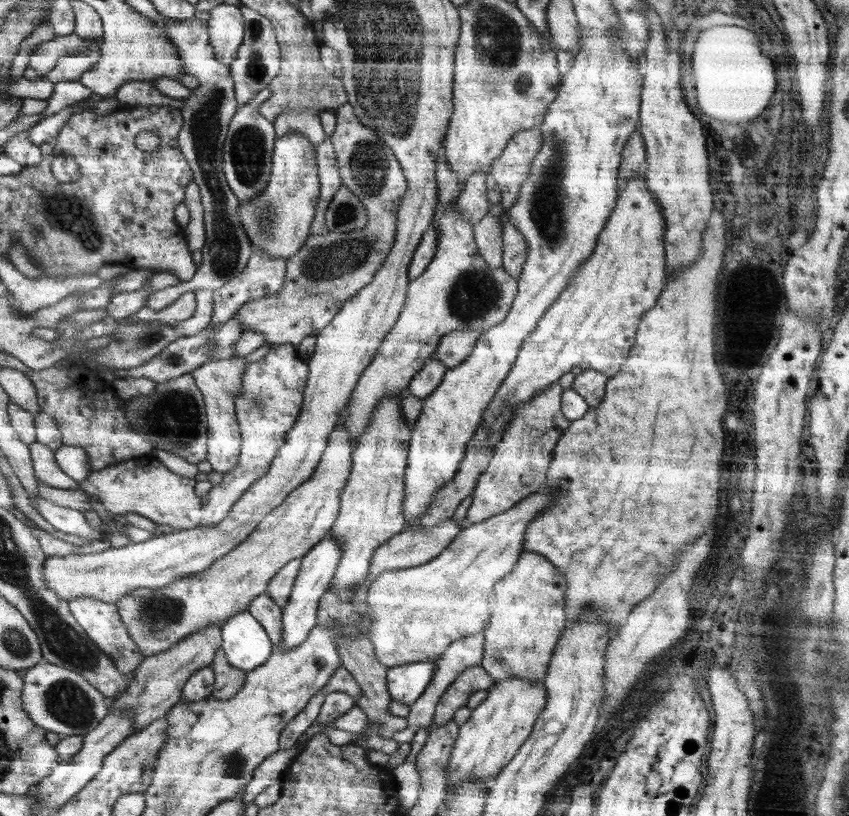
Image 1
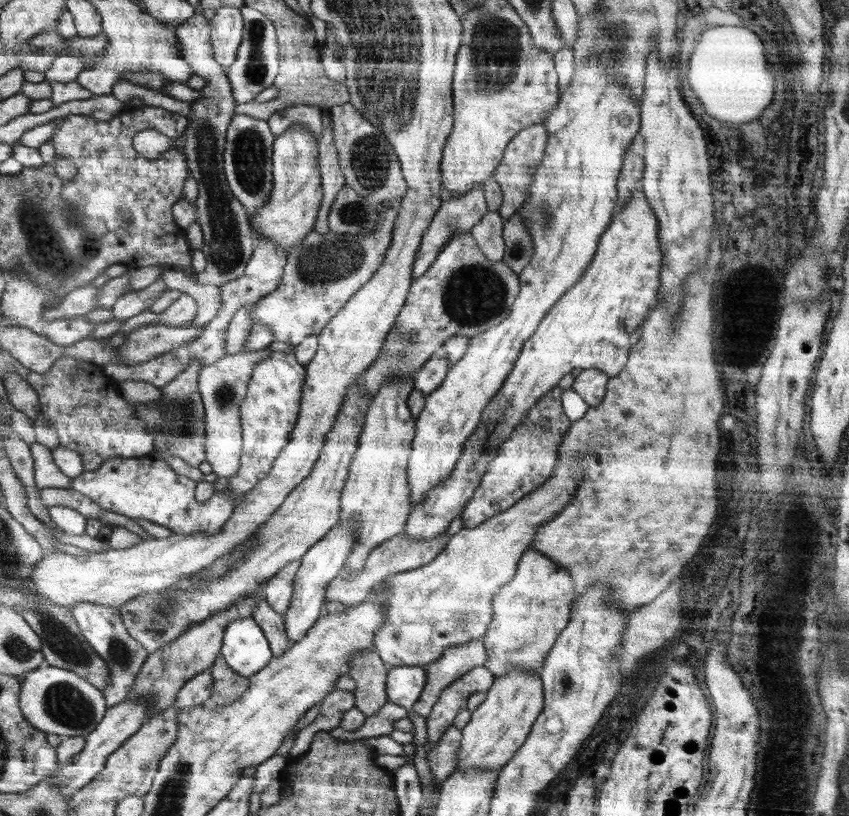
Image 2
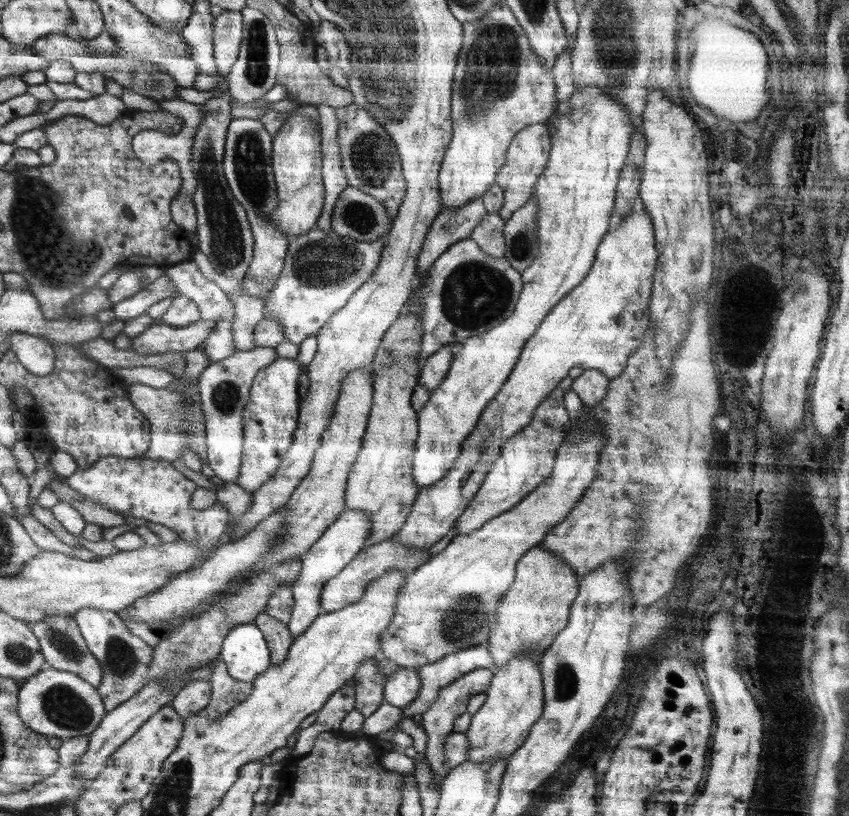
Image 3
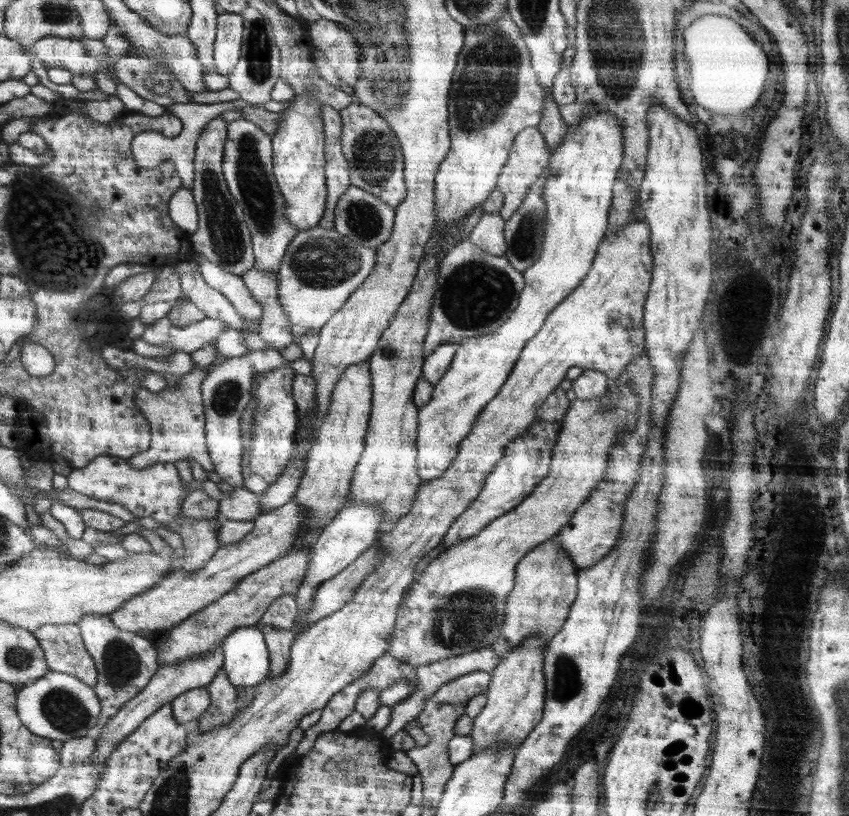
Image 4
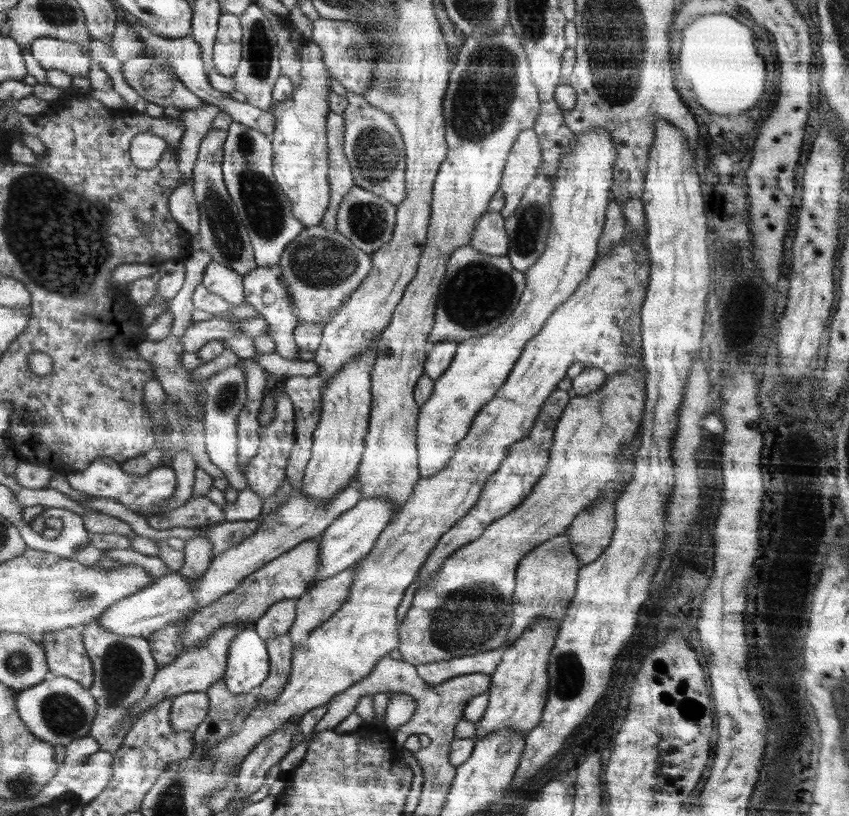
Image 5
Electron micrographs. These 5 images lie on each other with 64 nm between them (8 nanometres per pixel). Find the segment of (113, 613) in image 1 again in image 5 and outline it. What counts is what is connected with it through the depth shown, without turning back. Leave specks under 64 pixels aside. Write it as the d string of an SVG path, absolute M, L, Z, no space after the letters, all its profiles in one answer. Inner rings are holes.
M97 619L82 625L82 628L85 649L93 661L94 682L89 690L98 706L98 716L90 735L98 742L101 751L114 754L122 748L124 736L128 736L132 729L122 721L149 691L150 682L158 671L156 661L145 638L108 632Z

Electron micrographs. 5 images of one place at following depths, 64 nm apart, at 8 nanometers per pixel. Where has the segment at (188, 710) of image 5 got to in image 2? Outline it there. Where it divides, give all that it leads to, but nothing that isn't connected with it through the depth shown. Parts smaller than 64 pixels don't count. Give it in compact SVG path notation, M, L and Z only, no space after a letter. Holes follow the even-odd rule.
M208 667L200 674L186 681L186 684L177 693L178 696L173 707L177 711L186 711L200 705L206 705L212 695L213 684L214 678L212 678L211 667Z

